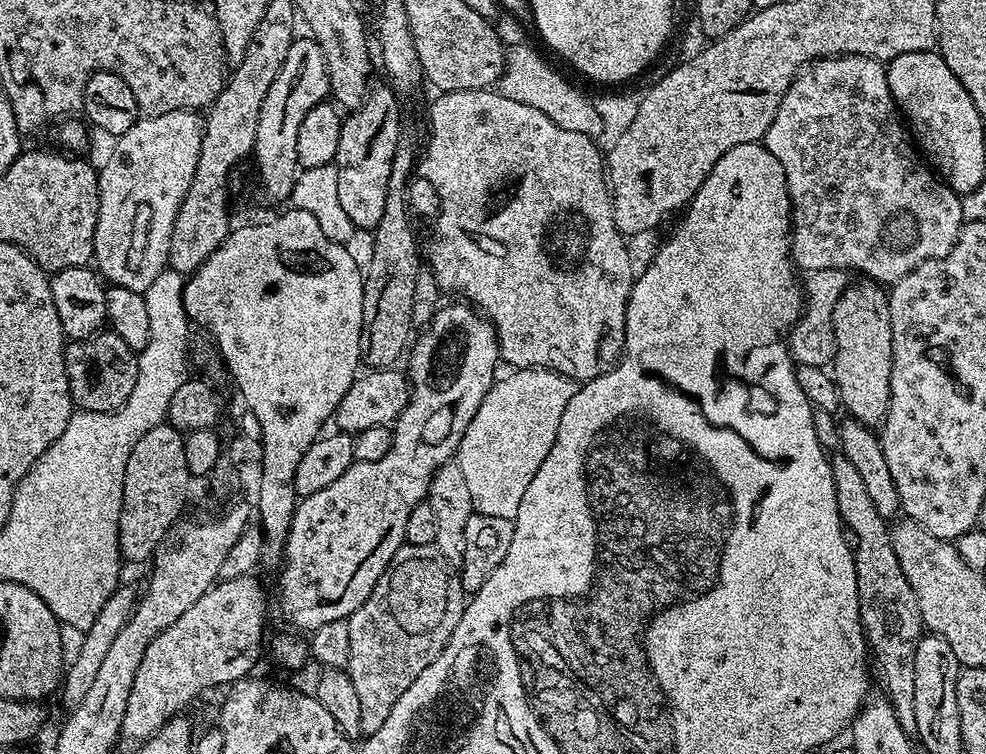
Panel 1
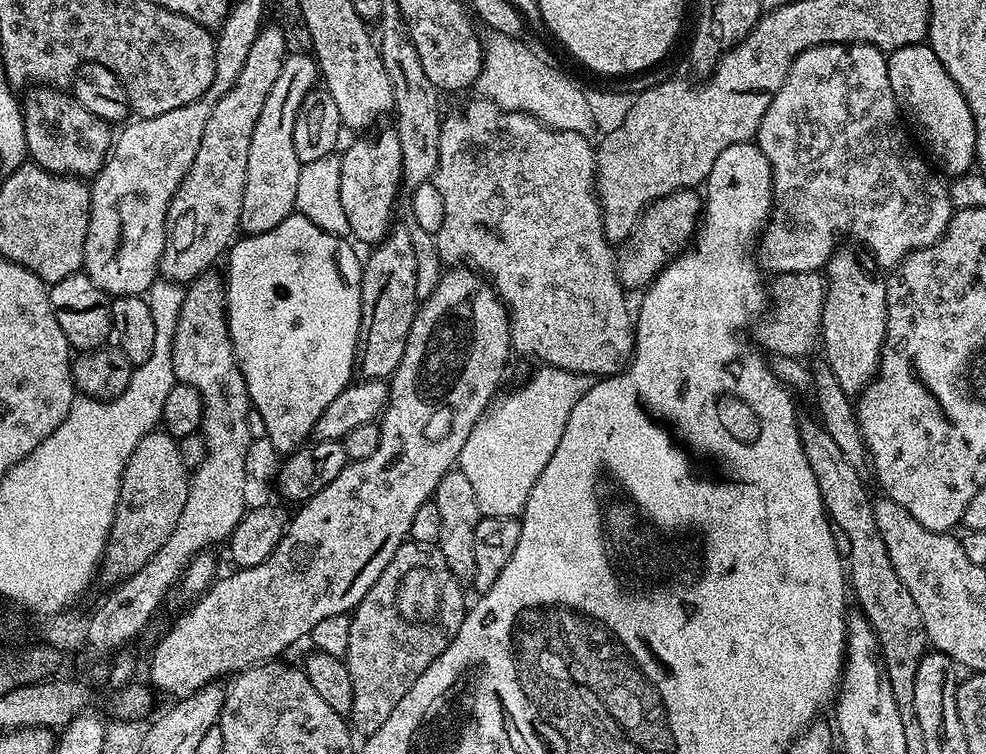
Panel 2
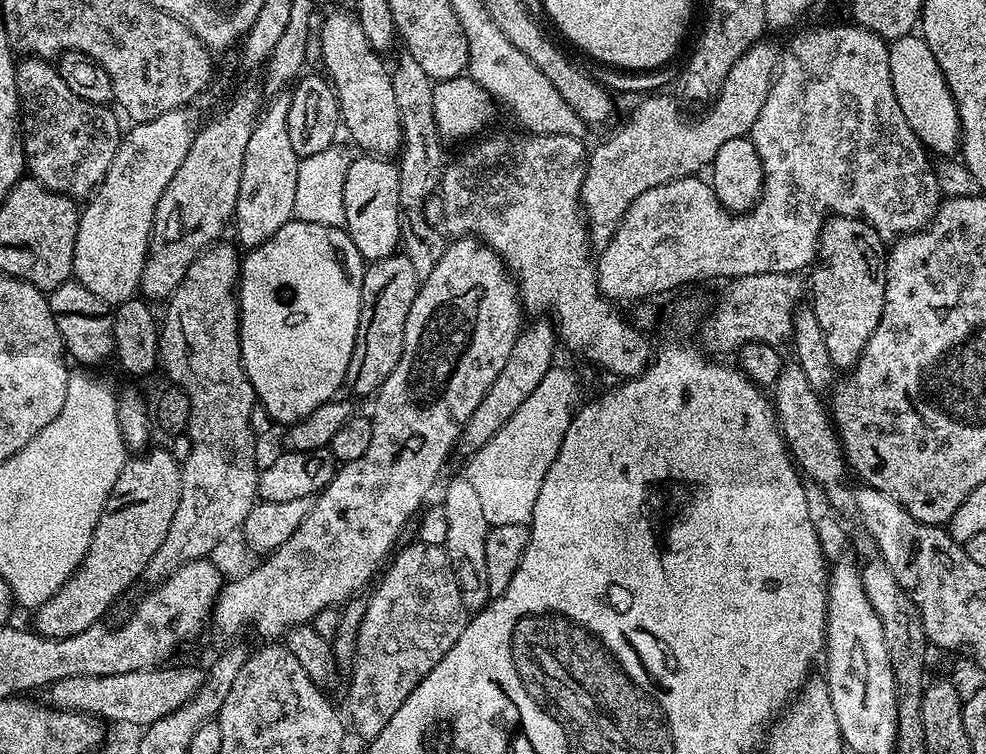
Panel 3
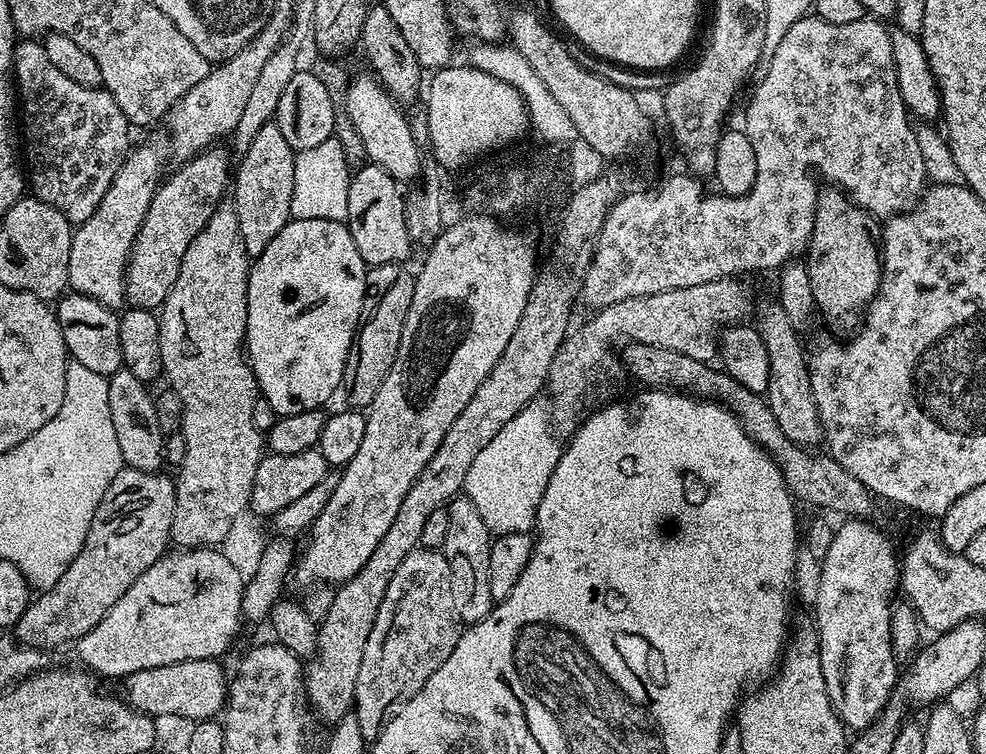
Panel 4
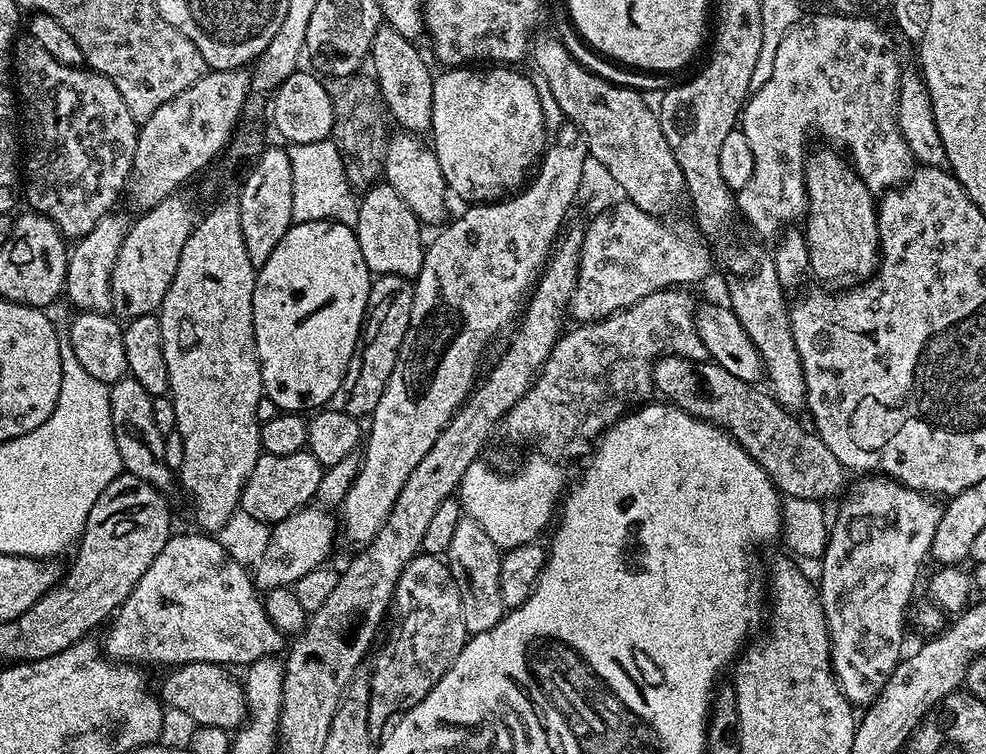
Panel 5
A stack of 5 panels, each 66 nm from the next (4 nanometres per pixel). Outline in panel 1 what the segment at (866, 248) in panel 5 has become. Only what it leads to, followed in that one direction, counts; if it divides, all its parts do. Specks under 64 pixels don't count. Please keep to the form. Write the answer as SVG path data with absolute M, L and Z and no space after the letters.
M860 278L849 283L838 306L834 306L836 353L830 365L843 411L867 426L883 424L890 406L892 373L892 323L888 292L881 285Z

